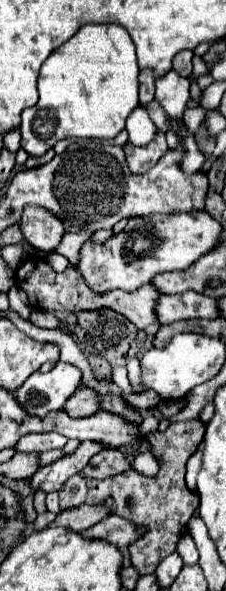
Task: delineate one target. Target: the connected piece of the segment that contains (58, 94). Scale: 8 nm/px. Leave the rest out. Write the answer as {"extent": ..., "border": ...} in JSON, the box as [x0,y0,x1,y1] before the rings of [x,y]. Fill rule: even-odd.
{"extent":[22,24,140,156],"border":[[[86,24],[66,44],[56,48],[42,64],[38,78],[40,100],[36,106],[22,112],[22,148],[30,156],[42,156],[58,140],[68,136],[80,138],[114,138],[124,130],[126,118],[140,104],[138,102],[138,58],[130,34],[120,24]]]}

